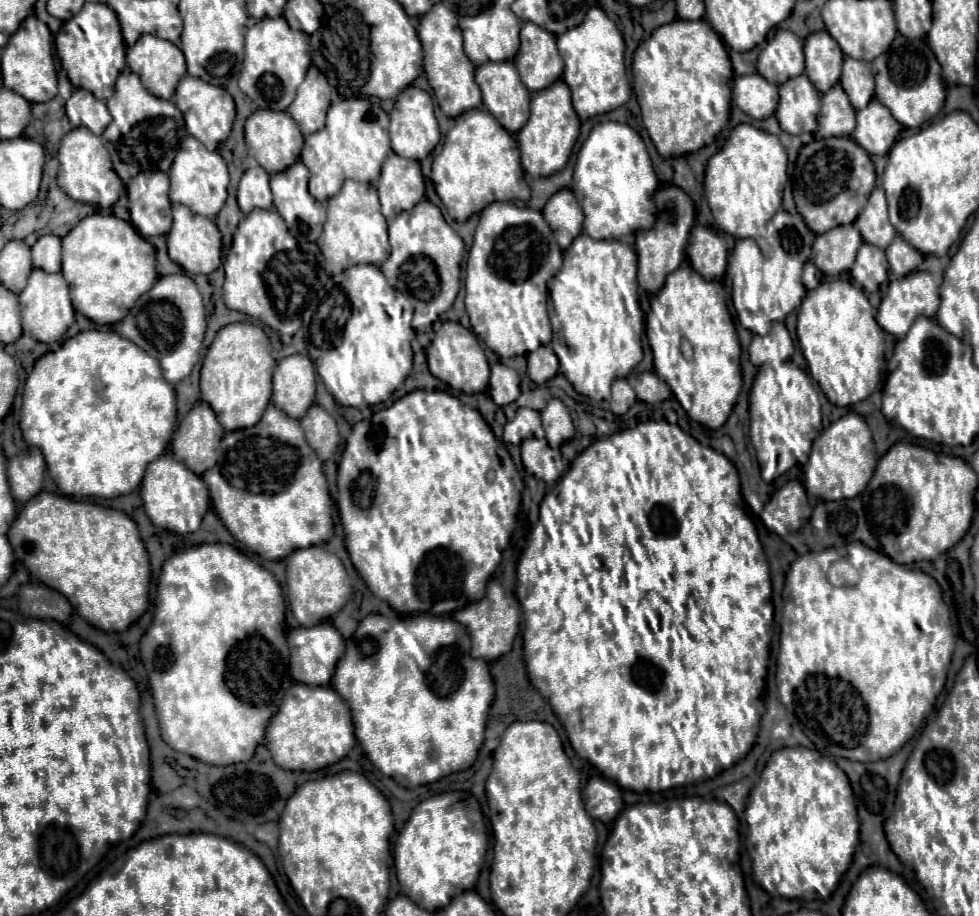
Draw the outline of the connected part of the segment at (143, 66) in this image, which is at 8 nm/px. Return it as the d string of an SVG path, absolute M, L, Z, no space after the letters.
M145 34L127 48L127 64L141 78L147 92L169 100L179 78L185 76L183 52L169 40Z

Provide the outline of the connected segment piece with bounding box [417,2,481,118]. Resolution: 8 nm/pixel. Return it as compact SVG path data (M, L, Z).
M441 2L435 4L421 20L417 26L419 40L423 44L423 68L427 72L427 80L435 92L437 104L445 116L459 116L471 108L481 106L481 90L473 80L475 66L463 52L463 36L461 30L455 22L455 14L451 14L449 8L445 8Z

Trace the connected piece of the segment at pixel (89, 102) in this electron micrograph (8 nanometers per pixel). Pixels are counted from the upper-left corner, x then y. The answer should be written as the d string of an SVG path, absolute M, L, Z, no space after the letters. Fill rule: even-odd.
M75 90L65 104L71 126L85 126L95 136L101 136L103 130L111 124L111 114L105 106L105 100L95 98L89 90Z

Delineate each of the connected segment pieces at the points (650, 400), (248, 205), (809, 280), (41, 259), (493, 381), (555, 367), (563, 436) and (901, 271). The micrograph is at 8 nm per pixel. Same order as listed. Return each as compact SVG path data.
M643 372L637 376L637 384L635 384L635 394L639 400L647 402L647 404L655 404L655 402L663 402L671 396L669 386L659 380L653 372Z
M251 166L239 180L237 202L243 214L249 214L253 208L271 208L271 190L269 174L261 166Z
M807 262L807 266L805 266L805 272L803 272L803 284L805 284L805 288L815 288L817 284L819 284L819 278L817 278L817 268L815 268L815 264L813 262Z
M41 236L31 246L31 258L33 266L47 270L47 272L59 272L61 270L61 238L57 236Z
M505 364L491 366L489 378L489 396L497 406L507 406L519 398L519 376L513 368Z
M549 345L539 346L535 352L527 354L527 374L535 384L545 384L559 372L559 358Z
M551 398L545 406L545 410L541 412L541 422L543 428L547 432L547 442L549 446L555 450L557 458L559 458L559 448L565 440L569 440L575 432L569 410L565 408L565 404L559 398Z
M895 236L895 240L889 244L885 252L889 269L896 278L911 274L911 270L915 270L923 262L923 254L915 250L909 242L905 242L901 236Z

